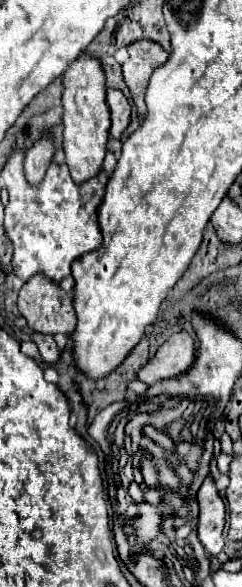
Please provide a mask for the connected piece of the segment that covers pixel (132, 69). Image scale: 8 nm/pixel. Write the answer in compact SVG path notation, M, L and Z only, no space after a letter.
M136 40L136 42L128 44L126 50L128 50L128 60L122 64L124 80L132 92L132 100L138 108L138 114L144 116L146 84L150 80L152 68L156 68L168 60L168 52L154 40Z

